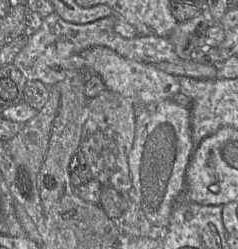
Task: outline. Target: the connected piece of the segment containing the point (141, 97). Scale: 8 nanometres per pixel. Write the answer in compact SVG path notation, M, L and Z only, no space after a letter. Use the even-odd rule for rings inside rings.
M95 46L81 53L88 73L99 75L107 90L130 100L136 116L135 140L128 163L132 177L132 189L128 193L132 201L143 210L147 220L153 226L167 228L175 202L182 196L185 187L186 169L193 153L191 138L190 109L177 104L173 97L180 92L177 78L154 64L126 59L104 46Z

